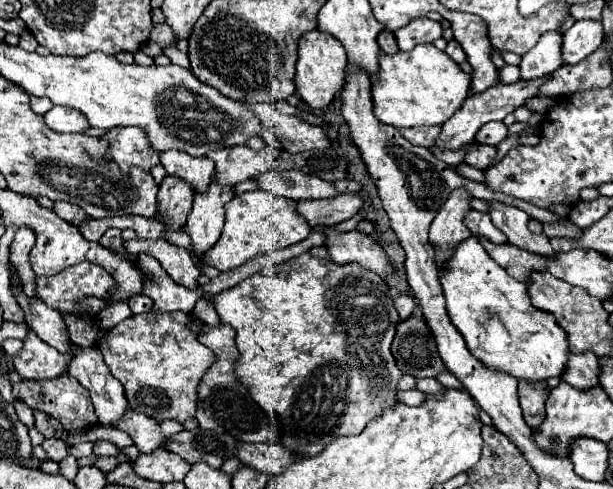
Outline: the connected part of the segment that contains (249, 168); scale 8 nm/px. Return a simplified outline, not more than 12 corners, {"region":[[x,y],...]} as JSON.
{"region":[[282,149],[210,151],[216,181],[236,185],[270,171]]}

